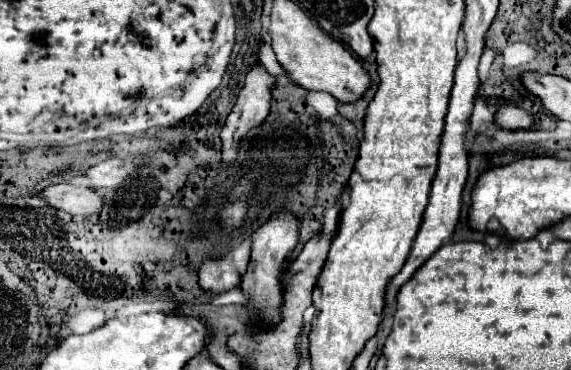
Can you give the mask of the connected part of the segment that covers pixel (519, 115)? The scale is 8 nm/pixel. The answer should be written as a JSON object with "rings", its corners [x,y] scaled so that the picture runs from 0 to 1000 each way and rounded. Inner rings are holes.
{"rings":[[[883,281],[865,308],[865,335],[879,351],[928,351],[935,335],[935,314],[900,281]]]}

